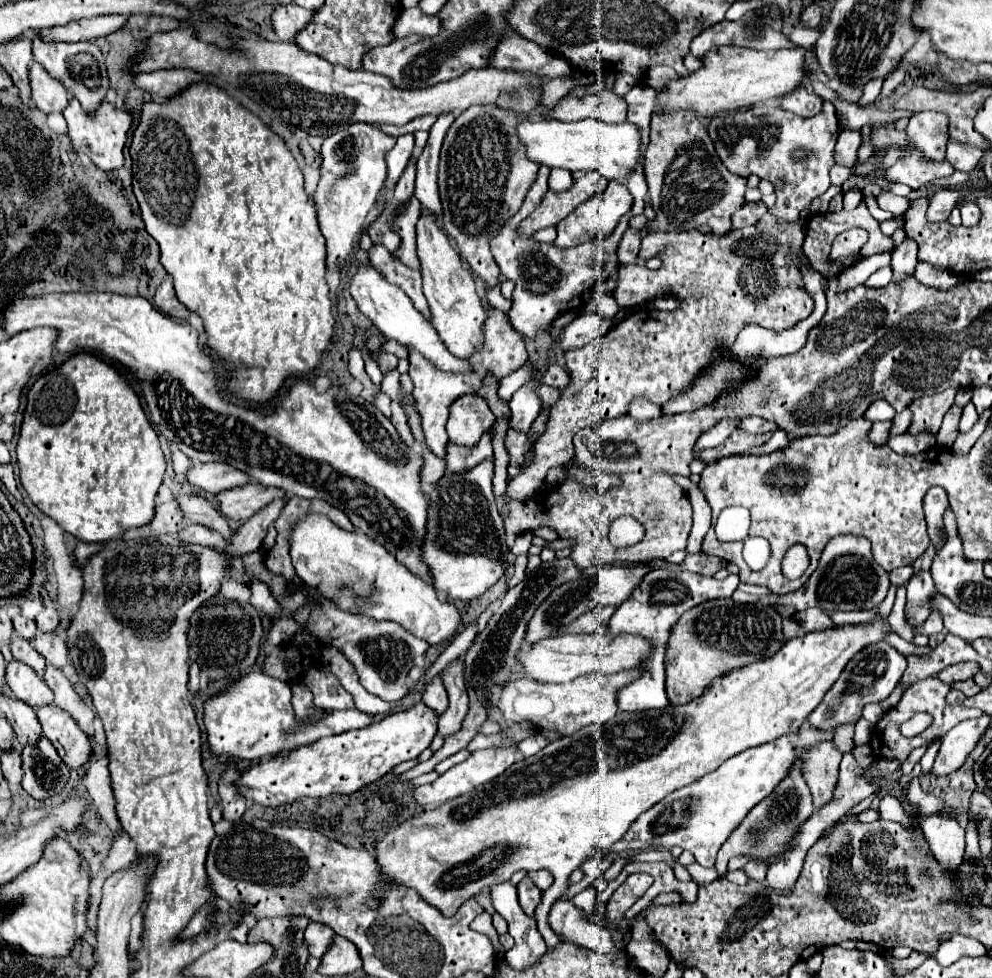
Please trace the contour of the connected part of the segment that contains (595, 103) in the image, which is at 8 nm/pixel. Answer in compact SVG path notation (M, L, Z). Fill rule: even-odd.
M601 91L597 95L573 97L567 95L557 101L557 105L547 113L549 119L573 121L573 119L597 119L603 123L621 123L627 117L627 103L611 91Z

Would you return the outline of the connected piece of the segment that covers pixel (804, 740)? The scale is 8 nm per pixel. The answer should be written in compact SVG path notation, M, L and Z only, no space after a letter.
M805 721L797 733L798 740L794 744L795 749L809 748L822 741L833 741L834 734L819 731Z

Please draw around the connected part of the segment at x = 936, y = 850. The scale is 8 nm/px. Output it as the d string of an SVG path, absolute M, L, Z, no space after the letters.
M919 819L919 825L935 861L941 863L939 867L945 867L947 873L955 873L964 860L965 831L959 823L949 823L949 819Z

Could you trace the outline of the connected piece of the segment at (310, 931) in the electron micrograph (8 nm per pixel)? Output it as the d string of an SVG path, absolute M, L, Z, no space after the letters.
M309 923L305 929L305 941L307 941L309 953L317 959L321 959L325 951L331 947L333 937L335 937L333 931L329 931L329 927L321 927L321 923Z

